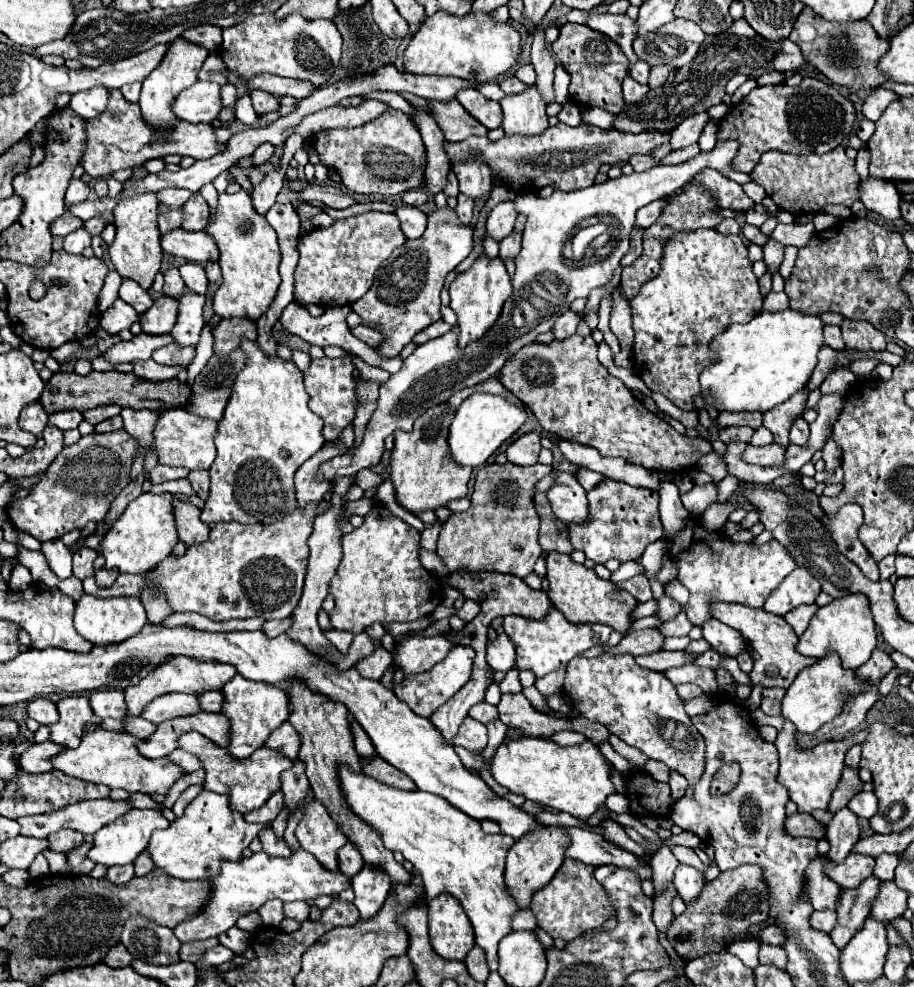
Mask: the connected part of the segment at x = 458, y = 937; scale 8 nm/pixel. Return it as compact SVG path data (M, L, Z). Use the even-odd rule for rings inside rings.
M440 894L428 902L428 930L434 952L446 960L464 960L474 946L468 916L450 894Z

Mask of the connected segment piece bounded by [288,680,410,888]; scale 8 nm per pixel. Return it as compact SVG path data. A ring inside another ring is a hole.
M292 680L290 682L290 724L300 732L302 736L302 748L298 752L298 760L304 762L306 766L306 776L310 780L310 786L314 790L314 796L324 802L324 806L328 808L328 812L332 814L334 822L340 826L340 830L348 836L350 842L354 842L358 846L358 850L362 852L362 858L366 864L370 866L382 866L384 870L388 870L390 878L392 878L392 888L402 882L408 884L410 882L410 874L404 870L402 864L398 864L392 856L390 850L384 850L380 832L376 832L370 824L362 822L348 806L348 802L344 802L344 794L340 788L340 778L338 778L338 768L344 764L348 768L352 768L354 772L360 772L360 756L354 750L354 742L352 742L352 734L350 734L350 726L348 726L348 710L344 710L344 706L336 704L336 702L328 702L328 698L320 696L320 694L312 694L308 692L308 688L302 682Z

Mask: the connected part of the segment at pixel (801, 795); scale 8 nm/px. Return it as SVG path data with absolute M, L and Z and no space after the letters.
M784 720L782 730L776 736L776 748L780 758L780 770L778 770L778 782L784 784L790 792L790 800L798 804L798 812L812 812L812 810L826 810L830 794L840 782L840 774L844 770L844 754L850 746L862 743L866 739L869 729L860 733L846 736L842 740L830 740L822 742L810 750L804 750L796 742L796 726L790 720Z

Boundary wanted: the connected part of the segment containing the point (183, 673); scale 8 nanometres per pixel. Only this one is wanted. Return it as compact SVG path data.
M170 658L164 666L158 666L148 678L140 680L138 686L130 686L126 694L126 716L140 716L144 708L162 694L186 692L186 694L202 694L204 690L222 690L222 686L236 674L234 666L218 664L218 662L192 662L190 658Z

